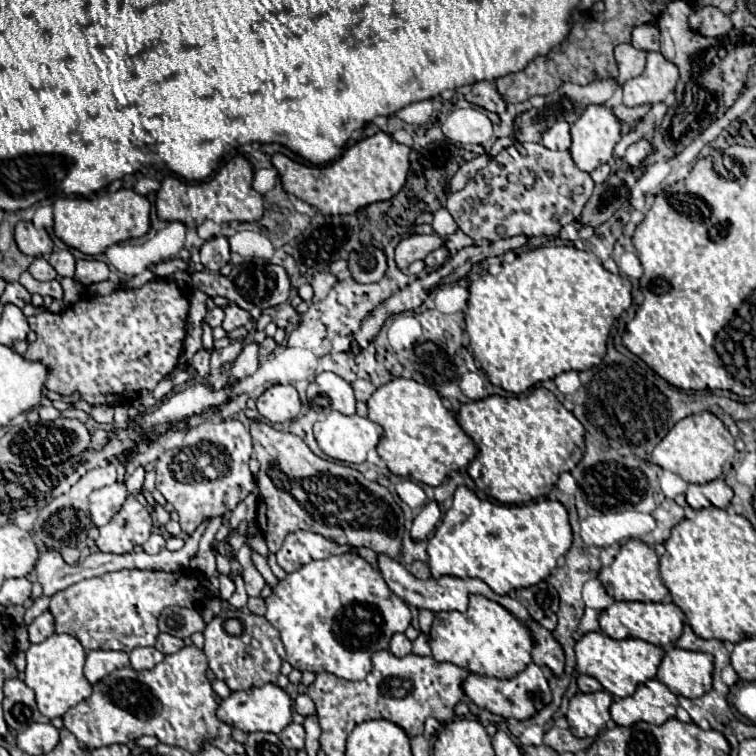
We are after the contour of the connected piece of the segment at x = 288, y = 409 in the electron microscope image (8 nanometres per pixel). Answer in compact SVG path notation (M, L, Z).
M277 384L267 388L257 398L257 410L269 422L289 422L301 412L301 400L291 384Z

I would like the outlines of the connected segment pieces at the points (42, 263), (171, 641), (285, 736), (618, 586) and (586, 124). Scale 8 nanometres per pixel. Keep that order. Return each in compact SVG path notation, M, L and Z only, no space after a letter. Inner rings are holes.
M35 258L29 266L29 272L33 278L45 282L45 280L55 280L57 278L57 272L53 270L53 266L45 260L45 258Z
M159 634L157 636L157 642L155 642L155 648L163 654L175 654L183 648L183 640L177 638L177 636L169 636L169 634Z
M289 724L281 734L279 734L281 742L287 746L287 748L293 748L293 750L301 750L303 748L303 738L305 738L305 730L301 724Z
M627 540L611 566L599 570L599 582L605 586L613 600L637 600L637 602L663 602L669 598L669 590L659 576L659 556L651 546L641 540Z
M589 106L579 116L579 120L571 124L571 136L573 136L573 144L571 144L571 150L569 152L573 156L573 162L581 170L593 172L597 166L607 164L611 160L613 148L621 140L621 120L607 106Z

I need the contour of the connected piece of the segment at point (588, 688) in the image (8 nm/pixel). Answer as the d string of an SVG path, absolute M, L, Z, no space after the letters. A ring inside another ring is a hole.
M579 674L577 686L579 686L581 692L599 692L599 690L603 690L603 686L595 678L591 678L587 674Z

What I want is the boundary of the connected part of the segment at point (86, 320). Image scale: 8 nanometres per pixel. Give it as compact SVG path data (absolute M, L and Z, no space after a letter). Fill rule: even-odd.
M155 278L139 290L115 290L107 296L85 296L59 314L45 310L37 316L29 316L27 322L37 334L37 340L29 346L25 356L29 360L41 360L51 368L45 382L51 392L59 392L63 396L81 392L83 400L91 406L127 404L143 390L153 392L157 382L175 370L187 336L187 314L189 300L177 282L169 278Z

